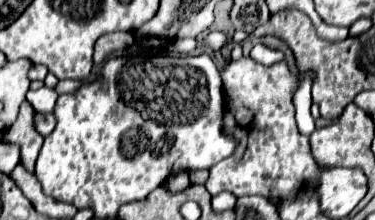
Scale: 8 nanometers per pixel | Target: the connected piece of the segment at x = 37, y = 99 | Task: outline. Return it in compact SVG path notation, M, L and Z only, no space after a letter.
M48 88L48 90L28 90L26 93L26 100L33 104L33 108L37 112L49 114L53 112L53 106L57 102L57 92L55 89Z

